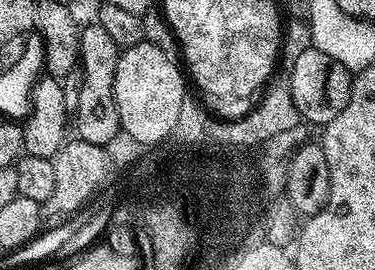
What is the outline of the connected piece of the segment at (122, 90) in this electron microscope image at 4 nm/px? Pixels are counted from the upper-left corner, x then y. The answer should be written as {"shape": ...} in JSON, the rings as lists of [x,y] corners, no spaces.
{"shape":[[[151,41],[121,50],[118,69],[114,73],[114,101],[118,105],[120,130],[134,142],[160,143],[177,130],[179,113],[182,112],[186,96],[186,75],[181,64],[177,60],[176,63]]]}

